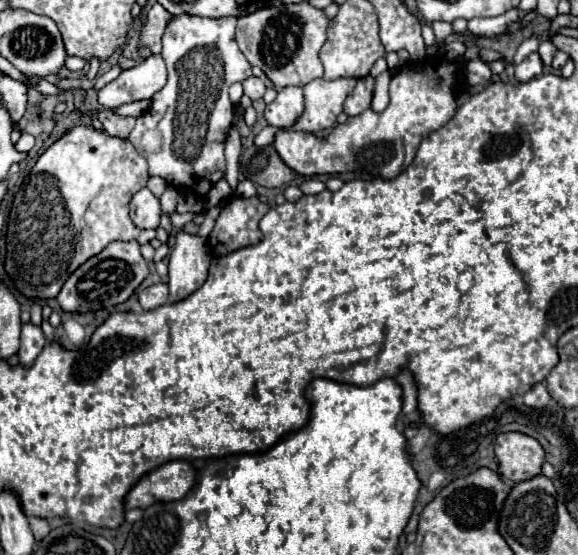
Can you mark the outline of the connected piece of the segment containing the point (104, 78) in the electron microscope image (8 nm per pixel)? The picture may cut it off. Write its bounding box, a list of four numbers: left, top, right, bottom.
[93,66,121,90]

